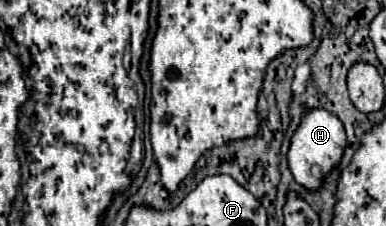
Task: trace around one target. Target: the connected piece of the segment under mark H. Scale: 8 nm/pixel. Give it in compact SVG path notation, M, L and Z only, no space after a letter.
M308 109L302 117L302 123L298 125L298 129L294 131L290 139L288 165L294 179L310 191L318 189L322 183L322 177L328 175L328 171L334 165L338 165L344 153L344 147L346 147L346 133L344 133L342 121L326 109Z

